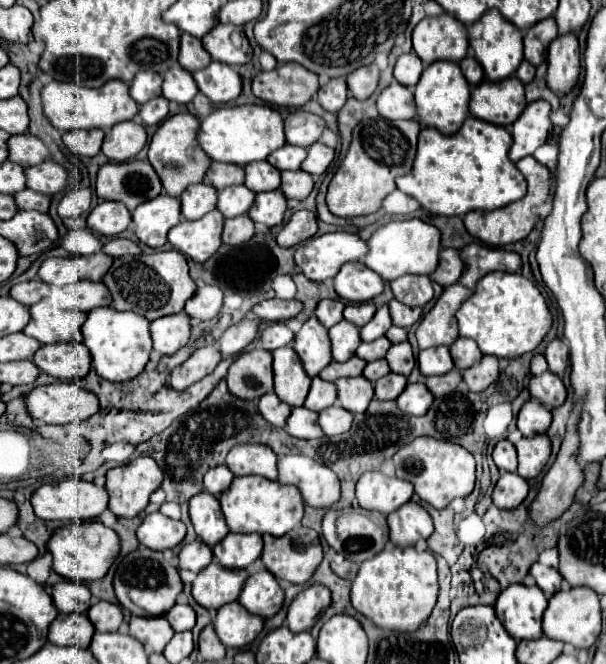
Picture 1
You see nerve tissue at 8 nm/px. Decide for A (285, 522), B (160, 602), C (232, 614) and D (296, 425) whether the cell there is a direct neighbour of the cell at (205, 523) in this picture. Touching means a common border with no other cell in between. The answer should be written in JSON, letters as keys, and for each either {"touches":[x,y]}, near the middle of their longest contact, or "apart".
{"A":{"touches":[223,514]},"B":"apart","C":"apart","D":"apart"}

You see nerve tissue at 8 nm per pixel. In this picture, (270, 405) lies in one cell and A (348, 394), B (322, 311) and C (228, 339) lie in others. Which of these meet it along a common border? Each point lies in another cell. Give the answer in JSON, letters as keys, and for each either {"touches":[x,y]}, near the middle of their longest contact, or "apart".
{"A":"apart","B":"apart","C":"apart"}

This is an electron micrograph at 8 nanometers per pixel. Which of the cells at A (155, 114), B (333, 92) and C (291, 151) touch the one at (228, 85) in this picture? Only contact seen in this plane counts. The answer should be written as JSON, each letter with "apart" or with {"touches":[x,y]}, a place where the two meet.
{"A":"apart","B":"apart","C":"apart"}

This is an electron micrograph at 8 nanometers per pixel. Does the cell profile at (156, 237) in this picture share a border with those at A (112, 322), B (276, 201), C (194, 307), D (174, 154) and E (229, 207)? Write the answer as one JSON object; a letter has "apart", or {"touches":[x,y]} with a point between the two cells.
{"A":"apart","B":"apart","C":"apart","D":{"touches":[170,194]},"E":"apart"}

